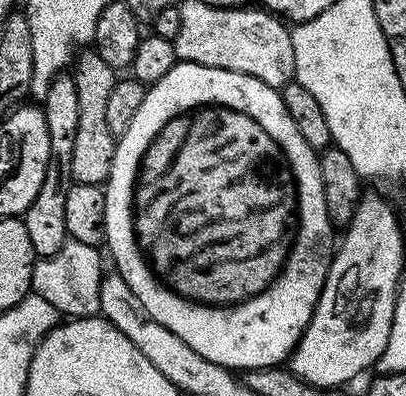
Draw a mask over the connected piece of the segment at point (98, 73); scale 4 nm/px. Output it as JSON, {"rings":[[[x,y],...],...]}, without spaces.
{"rings":[[[96,50],[78,51],[71,75],[75,82],[75,94],[79,98],[79,126],[75,126],[69,175],[75,184],[104,185],[111,174],[118,142],[118,137],[113,136],[107,127],[107,101],[111,95],[111,86],[115,86],[119,76],[114,68],[103,62],[103,58],[99,58]]]}

